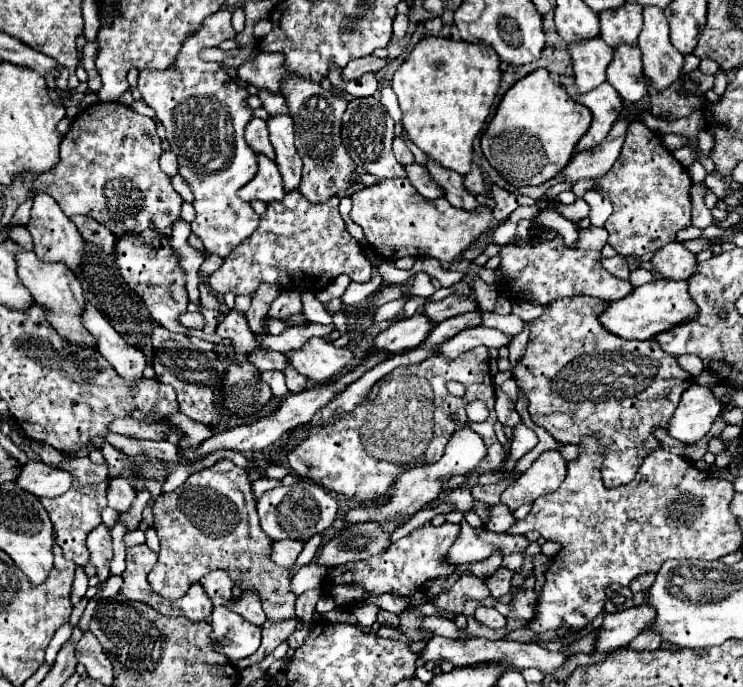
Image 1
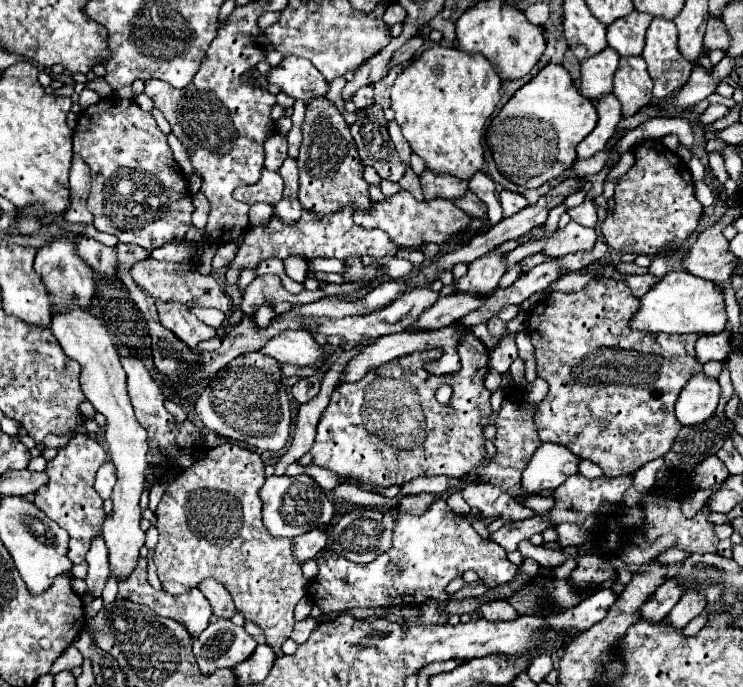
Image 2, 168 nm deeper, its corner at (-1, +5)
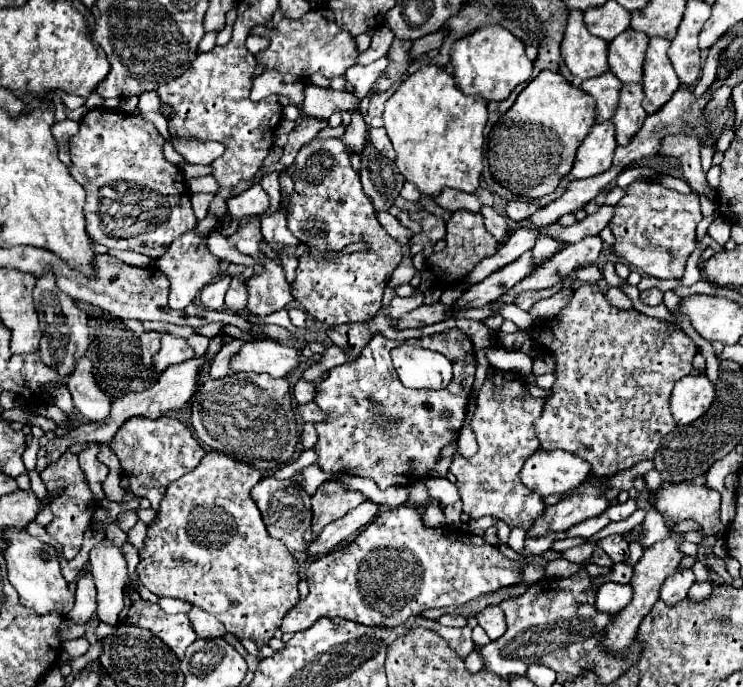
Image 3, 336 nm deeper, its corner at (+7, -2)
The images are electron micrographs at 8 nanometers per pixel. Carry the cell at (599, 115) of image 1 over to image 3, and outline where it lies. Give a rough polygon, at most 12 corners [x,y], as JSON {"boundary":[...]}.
{"boundary":[[595,123],[577,151],[573,179],[611,167],[613,123]]}

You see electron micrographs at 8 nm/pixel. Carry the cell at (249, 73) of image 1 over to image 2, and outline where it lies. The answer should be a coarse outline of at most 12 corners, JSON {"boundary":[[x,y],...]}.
{"boundary":[[285,56],[265,74],[303,102],[325,96],[329,82],[309,60]]}

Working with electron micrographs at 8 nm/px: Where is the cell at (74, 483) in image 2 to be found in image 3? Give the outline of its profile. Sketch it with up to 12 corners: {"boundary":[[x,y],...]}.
{"boundary":[[69,451],[41,471],[53,521],[47,533],[73,559],[91,527],[95,497]]}

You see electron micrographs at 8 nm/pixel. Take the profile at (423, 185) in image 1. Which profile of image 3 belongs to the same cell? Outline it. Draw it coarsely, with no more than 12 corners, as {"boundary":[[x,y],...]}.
{"boundary":[[445,189],[435,197],[437,205],[455,213],[467,209],[479,213],[493,205],[493,193],[483,195]]}

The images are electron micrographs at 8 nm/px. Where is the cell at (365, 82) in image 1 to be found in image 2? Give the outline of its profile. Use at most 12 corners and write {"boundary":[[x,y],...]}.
{"boundary":[[359,88],[353,102],[357,108],[373,104],[373,88]]}

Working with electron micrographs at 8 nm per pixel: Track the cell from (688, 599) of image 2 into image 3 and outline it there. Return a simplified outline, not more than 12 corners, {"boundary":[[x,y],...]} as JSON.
{"boundary":[[693,583],[689,599],[703,601],[711,595],[713,583]]}

